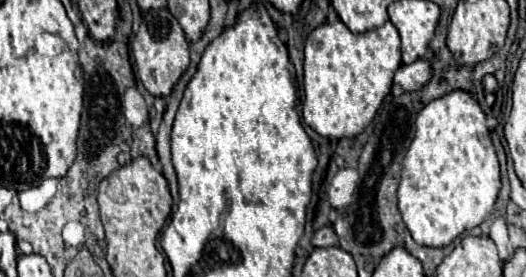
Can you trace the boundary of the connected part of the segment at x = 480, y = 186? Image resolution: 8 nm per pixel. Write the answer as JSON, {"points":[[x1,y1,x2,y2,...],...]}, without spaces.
{"points":[[454,89,444,97,430,101,416,119,416,137,402,163,402,179,398,185,398,209,402,221,406,223,412,239,418,245,428,247,446,247,462,231,468,231,480,225,494,207,496,195,500,191,500,171,494,143,486,125,486,115,468,91]]}

